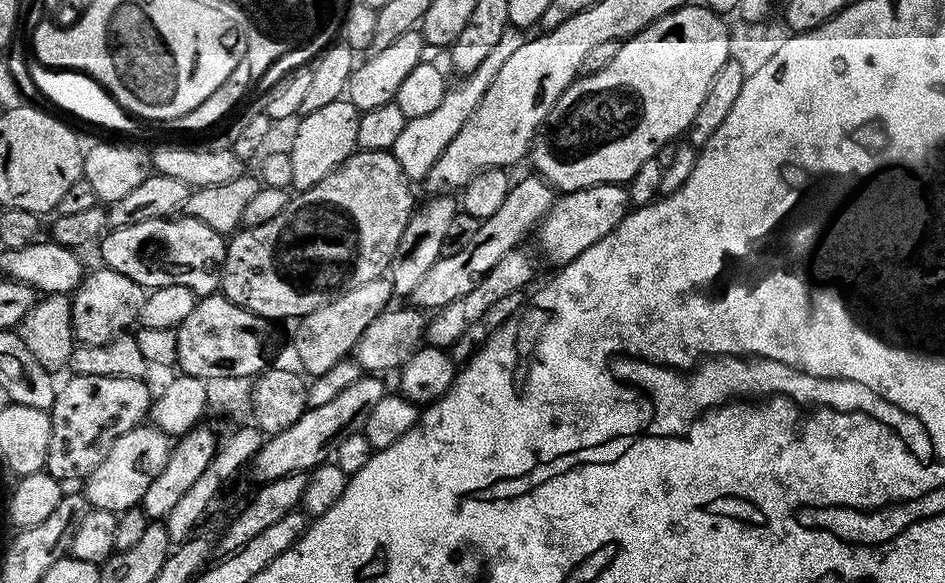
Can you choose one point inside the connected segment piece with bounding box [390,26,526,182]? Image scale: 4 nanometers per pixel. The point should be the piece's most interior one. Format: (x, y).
(423, 140)

